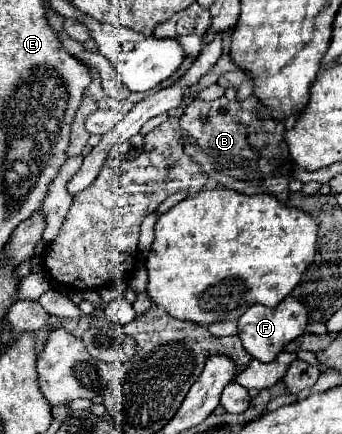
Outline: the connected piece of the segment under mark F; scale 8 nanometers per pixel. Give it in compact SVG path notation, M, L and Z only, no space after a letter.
M285 297L277 307L265 307L265 305L253 305L239 317L239 339L245 347L245 351L263 363L273 361L273 357L293 339L305 333L307 327L307 309L295 299Z

